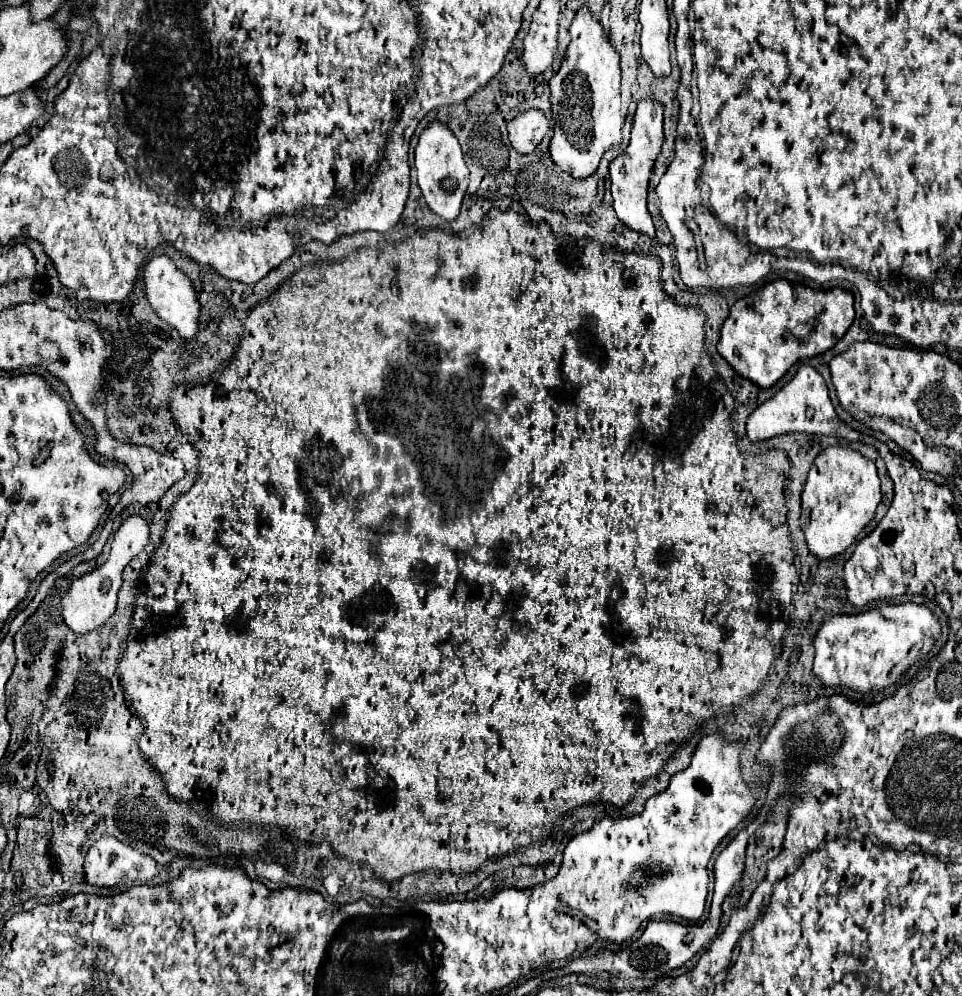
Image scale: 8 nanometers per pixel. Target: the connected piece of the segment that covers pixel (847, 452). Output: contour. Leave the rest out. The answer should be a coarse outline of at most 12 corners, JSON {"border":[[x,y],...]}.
{"border":[[847,446],[815,458],[801,528],[821,560],[843,554],[879,502],[871,460]]}

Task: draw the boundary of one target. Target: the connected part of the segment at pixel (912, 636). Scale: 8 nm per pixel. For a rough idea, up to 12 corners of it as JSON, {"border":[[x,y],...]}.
{"border":[[913,602],[827,614],[813,674],[861,696],[927,658],[939,618]]}

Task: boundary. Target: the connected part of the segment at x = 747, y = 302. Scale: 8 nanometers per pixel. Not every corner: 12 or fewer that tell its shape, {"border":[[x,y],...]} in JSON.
{"border":[[769,282],[733,304],[717,352],[771,388],[855,318],[841,288]]}

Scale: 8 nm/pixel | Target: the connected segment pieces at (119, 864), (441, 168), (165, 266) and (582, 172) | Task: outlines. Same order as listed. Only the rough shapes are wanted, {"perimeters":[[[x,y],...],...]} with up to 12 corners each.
{"perimeters":[[[111,836],[89,848],[83,870],[93,886],[151,880],[151,856]],[[433,122],[415,148],[427,206],[455,220],[467,192],[459,140]],[[167,256],[143,270],[151,308],[185,340],[199,334],[201,302]],[[587,6],[549,80],[551,158],[587,178],[621,142],[621,70]]]}

